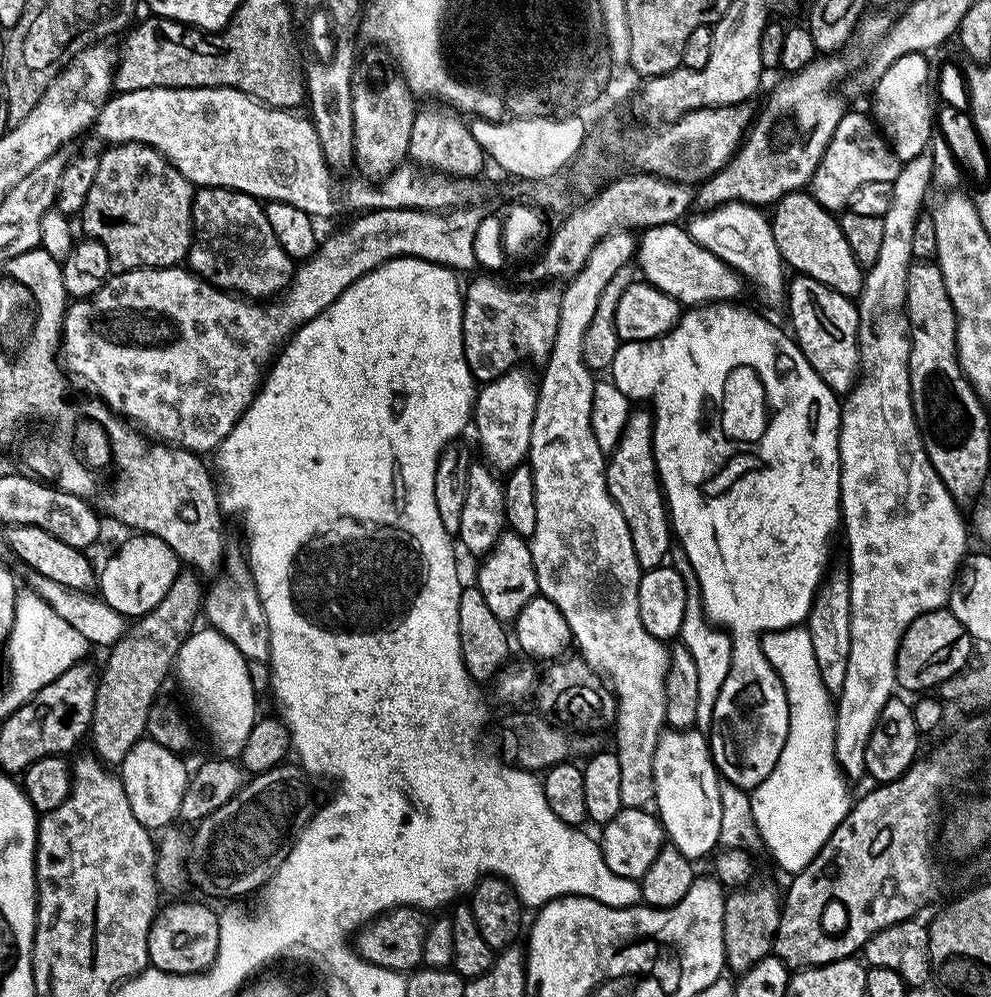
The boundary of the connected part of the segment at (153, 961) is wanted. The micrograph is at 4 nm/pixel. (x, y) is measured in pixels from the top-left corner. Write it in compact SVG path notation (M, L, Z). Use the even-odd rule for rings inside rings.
M192 900L168 904L165 908L163 905L150 926L148 963L158 970L179 976L195 976L209 971L218 954L219 933L220 916L212 913L206 905L195 904Z

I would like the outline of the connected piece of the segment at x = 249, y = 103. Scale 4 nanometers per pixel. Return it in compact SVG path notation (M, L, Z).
M143 88L129 92L116 92L104 101L101 112L94 123L94 131L105 141L105 145L114 144L145 144L158 150L172 163L178 171L190 181L193 186L202 188L229 188L235 192L245 192L255 196L261 202L286 202L290 206L298 206L306 215L313 218L332 216L336 212L336 188L332 185L333 169L328 167L326 158L322 154L322 146L318 142L318 134L311 119L307 115L296 116L295 111L286 108L271 108L260 100L255 100L237 88Z

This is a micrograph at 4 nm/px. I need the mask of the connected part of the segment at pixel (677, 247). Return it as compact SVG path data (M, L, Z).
M680 224L643 229L638 236L635 259L643 279L670 294L670 298L677 300L681 306L736 302L741 299L740 291L746 288L745 281L730 265L710 254L710 250L698 246L687 227Z

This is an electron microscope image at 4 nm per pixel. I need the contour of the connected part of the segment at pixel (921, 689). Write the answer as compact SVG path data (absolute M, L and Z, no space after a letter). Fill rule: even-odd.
M947 607L922 614L906 626L896 655L896 683L908 692L924 694L939 689L942 682L963 672L973 659L974 641L966 626Z

